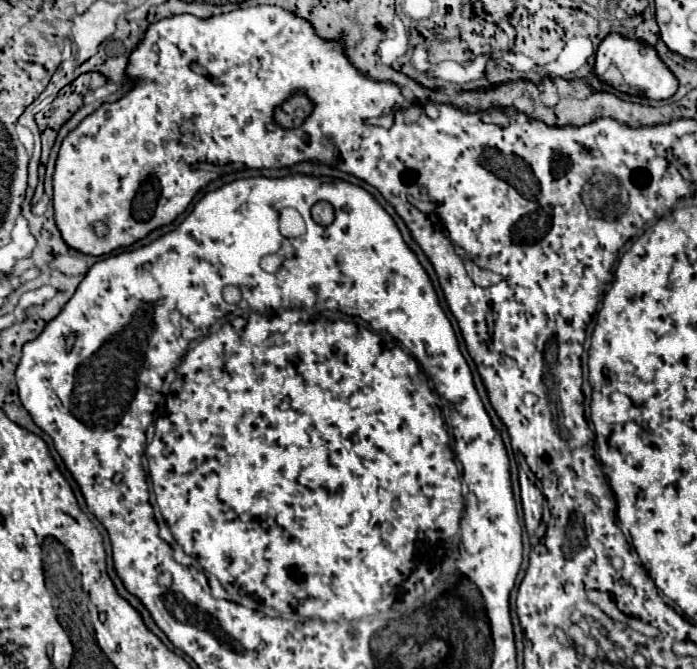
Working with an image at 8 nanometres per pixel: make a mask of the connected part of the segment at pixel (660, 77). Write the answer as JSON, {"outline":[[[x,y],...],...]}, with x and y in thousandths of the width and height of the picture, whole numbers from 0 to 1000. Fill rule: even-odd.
{"outline":[[[874,52],[862,61],[854,79],[851,109],[862,124],[874,124],[891,139],[900,142],[925,142],[928,148],[960,148],[971,136],[971,118],[945,88],[943,76],[920,61],[897,58],[891,52]]]}

